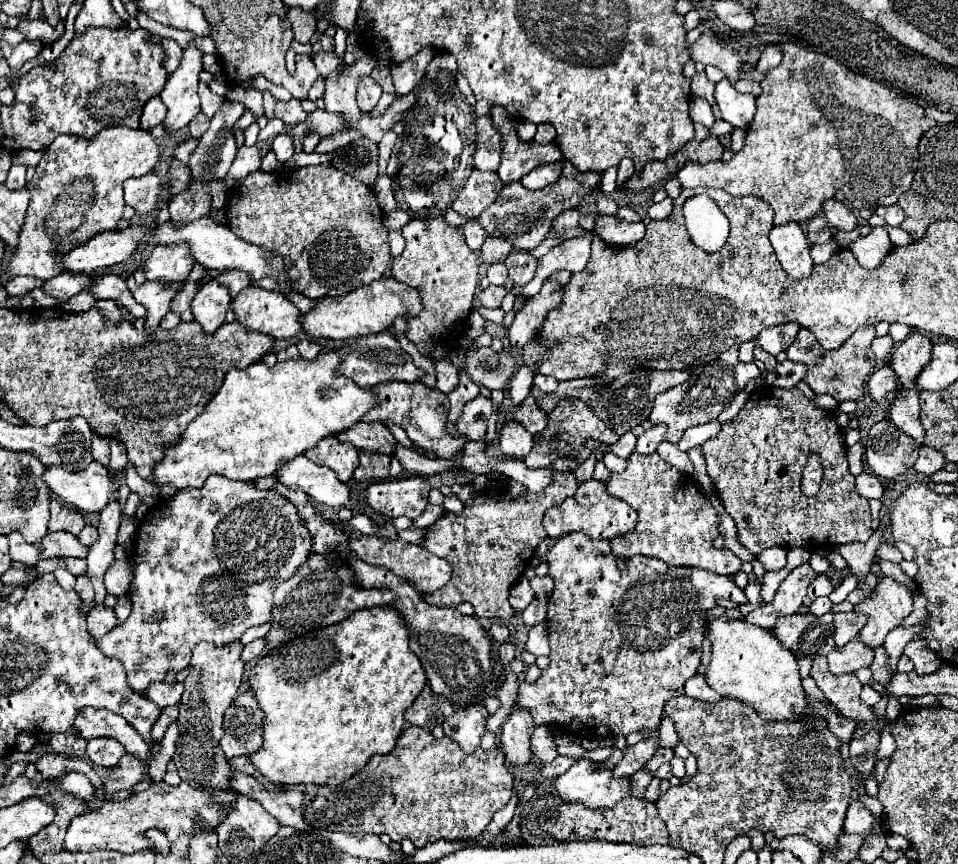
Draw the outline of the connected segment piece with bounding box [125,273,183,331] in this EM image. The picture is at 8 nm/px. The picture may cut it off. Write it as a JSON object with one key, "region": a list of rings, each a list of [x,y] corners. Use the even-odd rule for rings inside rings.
{"region":[[[129,273],[125,277],[125,281],[128,288],[131,289],[135,301],[139,301],[141,305],[147,307],[147,325],[145,325],[145,331],[151,331],[151,329],[157,329],[159,327],[159,321],[165,317],[165,313],[169,311],[169,301],[175,297],[175,293],[183,287],[183,281],[181,283],[169,283],[169,289],[163,289],[161,283],[145,283],[145,285],[137,285],[132,273]]]}

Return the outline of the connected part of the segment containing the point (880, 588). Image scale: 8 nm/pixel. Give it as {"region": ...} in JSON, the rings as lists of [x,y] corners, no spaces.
{"region":[[[879,575],[875,593],[855,605],[857,613],[865,613],[869,617],[865,627],[859,631],[859,639],[871,649],[883,645],[885,635],[899,627],[911,609],[911,589],[897,583],[889,575]]]}

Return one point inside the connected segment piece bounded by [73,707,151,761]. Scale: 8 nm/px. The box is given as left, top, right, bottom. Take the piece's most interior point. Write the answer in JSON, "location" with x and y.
{"location":[90,723]}

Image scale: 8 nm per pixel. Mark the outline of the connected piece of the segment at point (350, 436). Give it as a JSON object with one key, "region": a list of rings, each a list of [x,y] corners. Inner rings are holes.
{"region":[[[359,421],[351,429],[339,433],[337,441],[351,443],[359,451],[377,451],[377,453],[385,453],[385,455],[391,455],[397,445],[397,441],[393,439],[391,431],[385,425],[365,423],[365,421]]]}

